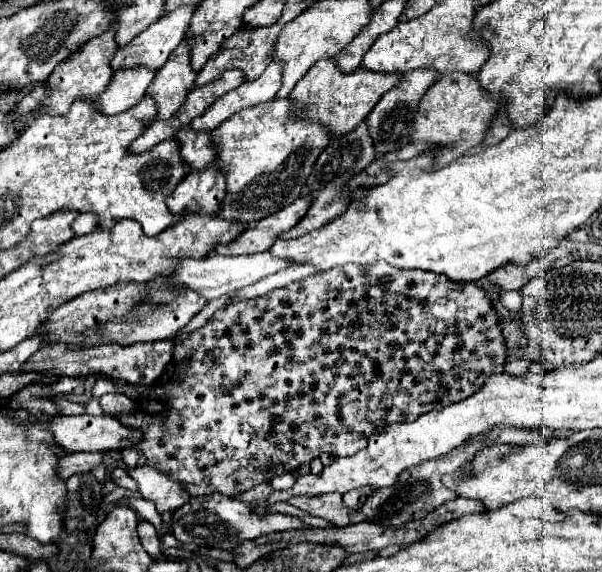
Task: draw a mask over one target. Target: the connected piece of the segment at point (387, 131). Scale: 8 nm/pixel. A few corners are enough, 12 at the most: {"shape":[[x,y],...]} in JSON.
{"shape":[[412,70],[366,120],[376,154],[400,150],[438,78]]}

